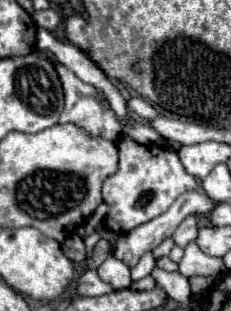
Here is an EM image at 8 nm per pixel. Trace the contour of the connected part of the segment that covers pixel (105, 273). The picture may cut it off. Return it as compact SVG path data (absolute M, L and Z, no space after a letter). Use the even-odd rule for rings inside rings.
M104 230L104 238L111 240L111 248L107 259L97 268L97 274L103 282L109 282L115 290L119 288L129 288L131 286L131 278L129 278L129 266L125 262L119 262L113 256L113 243L115 234L112 231Z

